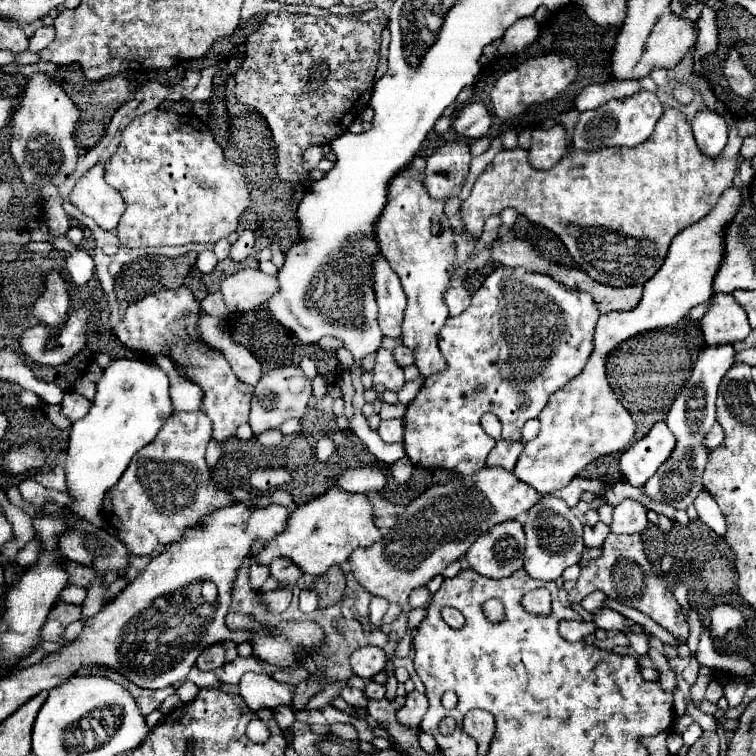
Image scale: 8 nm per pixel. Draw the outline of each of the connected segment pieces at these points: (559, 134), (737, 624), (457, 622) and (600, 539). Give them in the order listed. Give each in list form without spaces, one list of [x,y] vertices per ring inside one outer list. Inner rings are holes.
[[[560,125],[550,129],[534,129],[528,149],[528,163],[534,169],[550,169],[566,151],[566,133]]]
[[[716,605],[710,611],[710,627],[708,627],[710,635],[722,641],[724,633],[730,629],[740,629],[740,631],[746,629],[746,621],[742,613],[730,605]]]
[[[446,607],[441,614],[444,621],[454,629],[462,628],[465,625],[465,619],[457,609]]]
[[[596,523],[594,527],[584,527],[584,545],[586,547],[600,547],[610,533],[610,527],[604,523]]]

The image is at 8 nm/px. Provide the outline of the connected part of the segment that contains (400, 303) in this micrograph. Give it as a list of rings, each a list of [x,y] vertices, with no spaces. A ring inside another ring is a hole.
[[[378,251],[372,261],[372,287],[378,303],[378,323],[386,337],[400,337],[402,317],[406,311],[406,295],[398,275],[390,269],[384,255]]]

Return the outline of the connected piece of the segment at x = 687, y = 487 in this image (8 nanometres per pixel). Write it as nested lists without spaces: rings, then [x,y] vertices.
[[[720,343],[716,347],[702,347],[698,361],[688,377],[688,383],[680,389],[680,395],[674,399],[666,425],[676,435],[676,453],[658,469],[658,473],[644,485],[644,491],[654,499],[672,505],[674,509],[686,509],[692,505],[696,495],[704,489],[702,487],[702,471],[708,459],[708,451],[704,449],[704,435],[710,431],[710,427],[716,423],[716,395],[718,385],[724,377],[724,373],[732,367],[736,351],[730,343]]]

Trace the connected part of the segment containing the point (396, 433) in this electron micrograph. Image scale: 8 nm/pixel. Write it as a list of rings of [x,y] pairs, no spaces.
[[[388,419],[380,423],[378,435],[382,437],[382,441],[386,443],[396,443],[396,441],[404,441],[404,421],[402,419]]]

